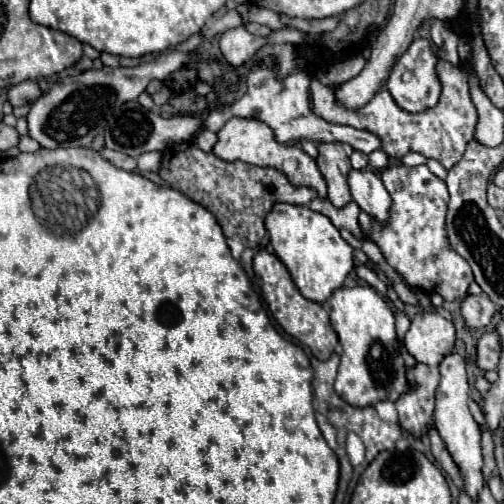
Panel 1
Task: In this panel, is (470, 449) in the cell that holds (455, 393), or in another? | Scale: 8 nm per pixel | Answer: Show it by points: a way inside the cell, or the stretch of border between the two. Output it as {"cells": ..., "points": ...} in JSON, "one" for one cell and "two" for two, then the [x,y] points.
{"cells":"one","points":[[463,447]]}

